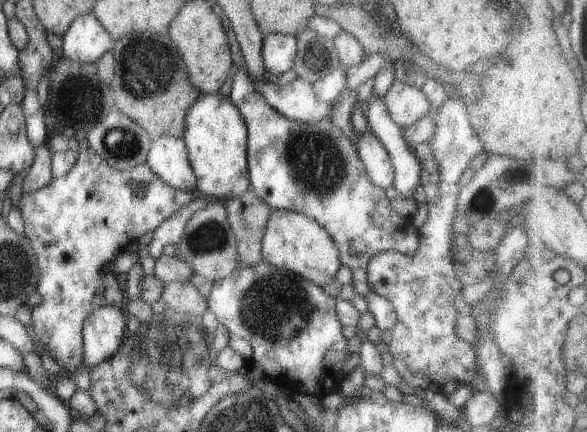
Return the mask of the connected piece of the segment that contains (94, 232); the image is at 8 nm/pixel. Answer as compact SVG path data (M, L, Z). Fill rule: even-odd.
M90 147L79 150L77 162L68 173L52 177L50 183L38 188L38 191L22 193L17 207L24 222L24 235L36 254L40 270L36 292L42 296L41 303L31 307L32 325L40 343L48 347L54 360L66 374L84 365L82 329L90 313L97 307L116 306L121 310L124 307L124 293L120 291L116 274L109 270L114 255L127 251L126 247L144 233L156 231L166 219L197 195L196 191L189 192L166 185L152 173L146 162L128 172L118 171ZM136 183L142 183L146 187L142 195L138 195L136 191Z

